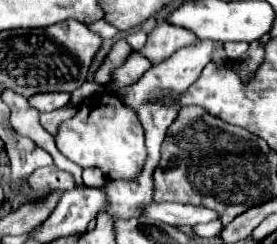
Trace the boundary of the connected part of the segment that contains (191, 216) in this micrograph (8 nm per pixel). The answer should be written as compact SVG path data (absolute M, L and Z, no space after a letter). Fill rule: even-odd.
M154 202L146 216L154 220L162 220L170 226L196 226L204 222L218 220L218 214L206 206L186 206L186 204L158 204Z

